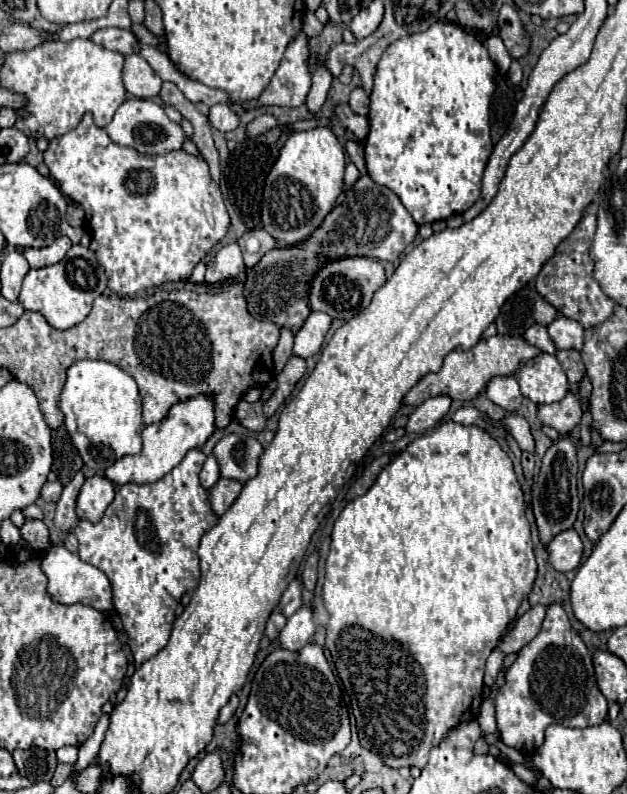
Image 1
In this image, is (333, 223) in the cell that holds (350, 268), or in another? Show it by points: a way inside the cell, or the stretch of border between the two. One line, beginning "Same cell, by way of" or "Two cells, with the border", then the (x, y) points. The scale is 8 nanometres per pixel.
Two cells, with the border (313, 311), (309, 309), (309, 291), (312, 289), (312, 282), (316, 274), (328, 262), (351, 257), (366, 257), (381, 261)

